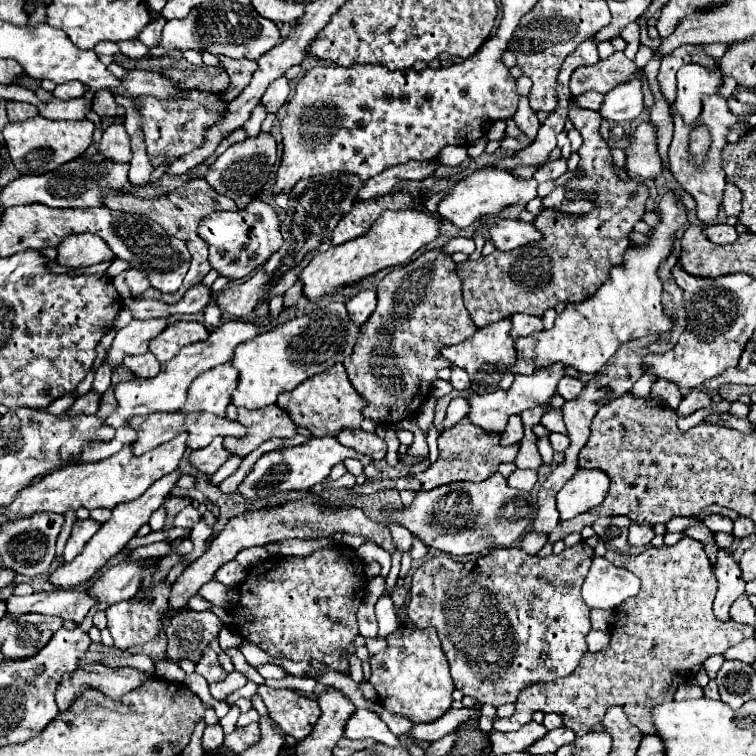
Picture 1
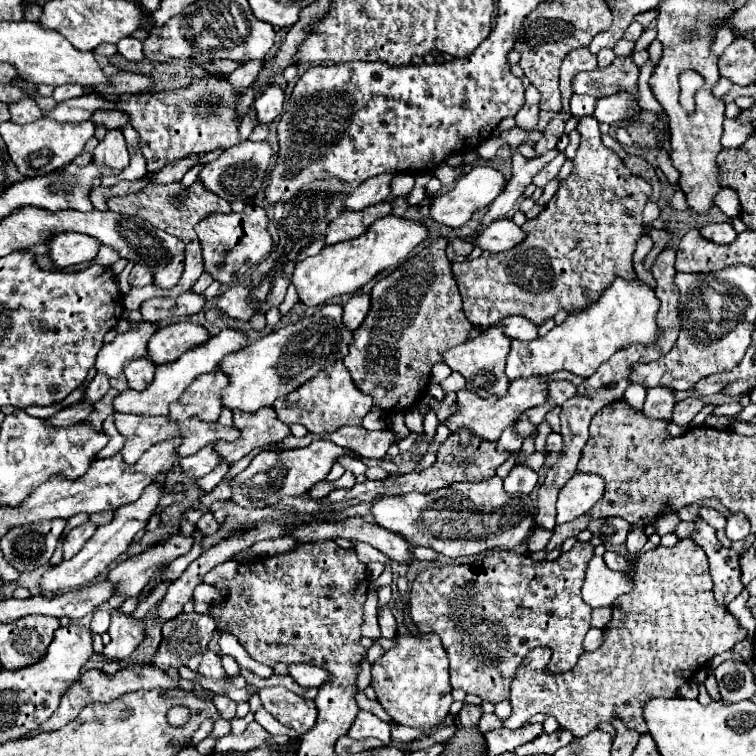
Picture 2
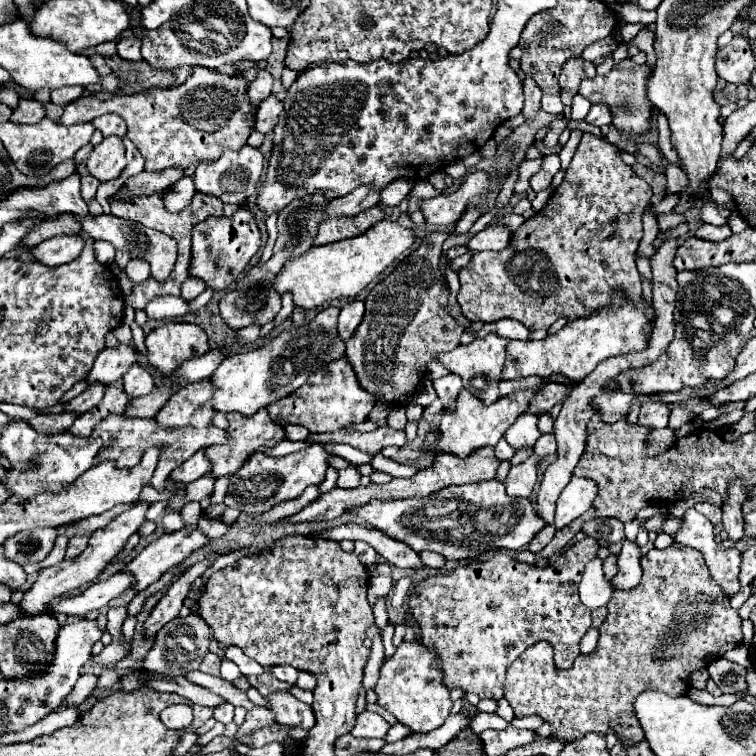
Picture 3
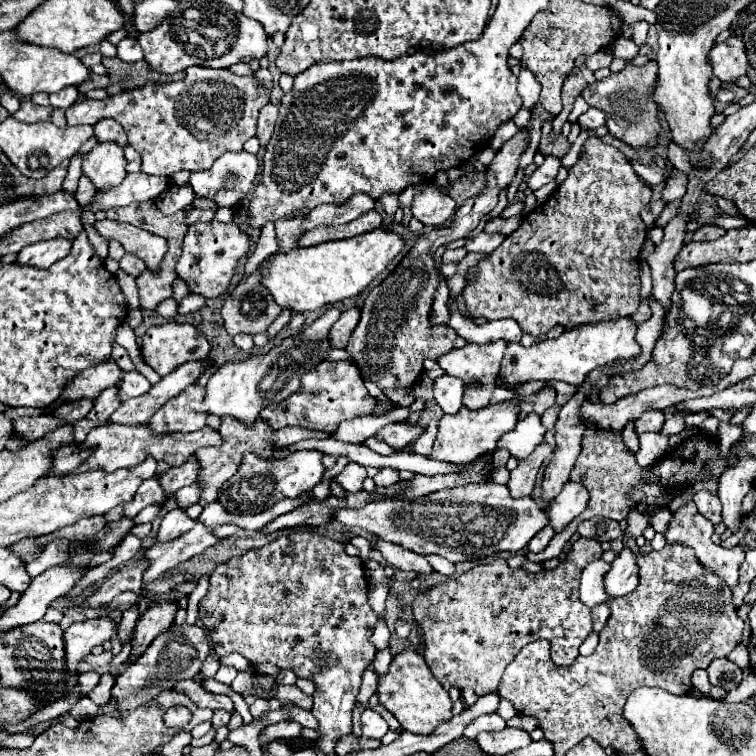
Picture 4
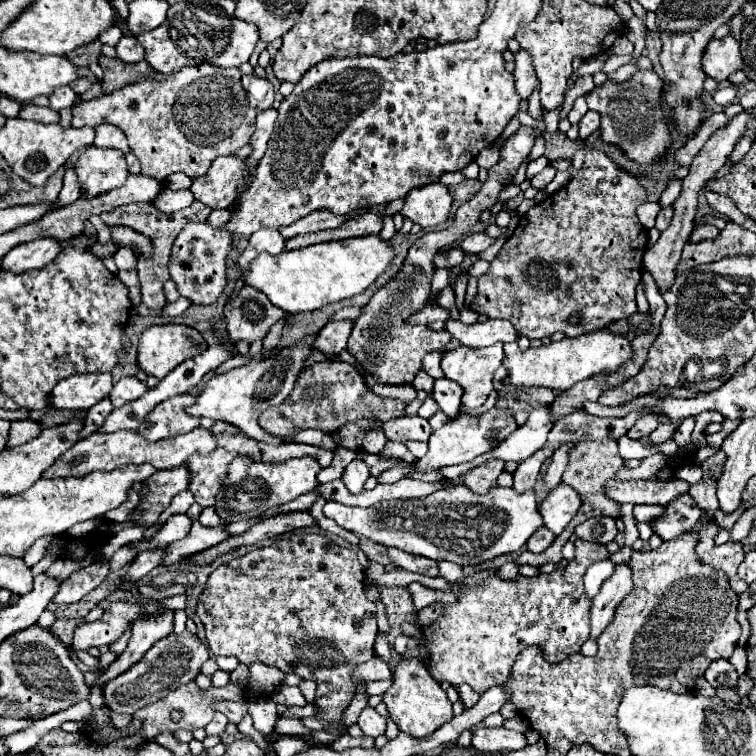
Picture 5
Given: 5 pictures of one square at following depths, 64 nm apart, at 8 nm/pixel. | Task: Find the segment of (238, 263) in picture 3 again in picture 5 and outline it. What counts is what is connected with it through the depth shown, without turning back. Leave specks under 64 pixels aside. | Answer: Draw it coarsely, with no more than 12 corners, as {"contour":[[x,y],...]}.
{"contour":[[188,224],[172,244],[170,278],[192,304],[226,286],[232,236]]}

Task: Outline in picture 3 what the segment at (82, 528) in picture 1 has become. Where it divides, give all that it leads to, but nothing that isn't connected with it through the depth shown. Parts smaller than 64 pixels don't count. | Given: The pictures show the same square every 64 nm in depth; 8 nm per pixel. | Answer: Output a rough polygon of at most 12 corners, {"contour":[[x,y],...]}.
{"contour":[[90,536],[70,538],[66,558],[84,552]]}

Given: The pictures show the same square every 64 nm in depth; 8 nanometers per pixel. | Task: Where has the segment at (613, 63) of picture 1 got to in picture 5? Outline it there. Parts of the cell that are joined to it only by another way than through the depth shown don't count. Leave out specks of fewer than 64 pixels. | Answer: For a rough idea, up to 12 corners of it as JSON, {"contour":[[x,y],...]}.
{"contour":[[638,70],[586,96],[600,140],[636,164],[672,146],[662,80]]}

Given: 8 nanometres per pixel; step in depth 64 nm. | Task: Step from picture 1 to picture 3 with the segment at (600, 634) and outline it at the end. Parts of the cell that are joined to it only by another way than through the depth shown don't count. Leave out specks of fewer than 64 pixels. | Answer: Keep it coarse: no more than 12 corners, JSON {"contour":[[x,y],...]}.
{"contour":[[590,628],[580,642],[580,652],[590,654],[598,644],[598,630]]}

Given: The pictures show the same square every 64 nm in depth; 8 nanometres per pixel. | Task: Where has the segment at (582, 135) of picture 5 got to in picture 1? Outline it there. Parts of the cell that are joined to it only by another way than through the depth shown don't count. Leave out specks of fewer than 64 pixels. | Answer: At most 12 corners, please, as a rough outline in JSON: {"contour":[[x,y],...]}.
{"contour":[[640,76],[610,90],[598,114],[610,122],[644,112]]}

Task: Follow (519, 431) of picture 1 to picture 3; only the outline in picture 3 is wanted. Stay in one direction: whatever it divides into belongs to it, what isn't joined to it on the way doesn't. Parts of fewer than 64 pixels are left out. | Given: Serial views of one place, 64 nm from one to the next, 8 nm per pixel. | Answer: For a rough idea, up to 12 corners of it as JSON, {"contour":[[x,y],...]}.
{"contour":[[502,438],[496,444],[496,458],[500,462],[514,456],[514,448]]}

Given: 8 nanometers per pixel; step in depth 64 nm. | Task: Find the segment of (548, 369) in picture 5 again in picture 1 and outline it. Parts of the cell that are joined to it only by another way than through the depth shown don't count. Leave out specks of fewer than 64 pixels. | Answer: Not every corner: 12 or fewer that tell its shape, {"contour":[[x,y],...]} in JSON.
{"contour":[[672,192],[644,248],[552,330],[518,338],[508,372],[560,362],[596,374],[622,344],[662,334],[656,270],[686,210]]}

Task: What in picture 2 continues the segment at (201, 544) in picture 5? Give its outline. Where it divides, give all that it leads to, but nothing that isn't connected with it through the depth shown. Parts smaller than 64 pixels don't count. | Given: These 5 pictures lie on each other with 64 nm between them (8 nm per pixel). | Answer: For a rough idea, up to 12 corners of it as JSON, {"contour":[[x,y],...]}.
{"contour":[[176,532],[120,562],[108,580],[116,594],[140,594],[156,570],[188,554],[192,536]]}

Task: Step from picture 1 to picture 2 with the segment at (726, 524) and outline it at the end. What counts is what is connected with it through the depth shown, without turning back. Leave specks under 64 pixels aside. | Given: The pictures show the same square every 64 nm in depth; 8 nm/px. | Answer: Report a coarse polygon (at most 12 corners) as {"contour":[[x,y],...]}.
{"contour":[[700,508],[700,516],[712,528],[724,528],[726,518],[714,508]]}

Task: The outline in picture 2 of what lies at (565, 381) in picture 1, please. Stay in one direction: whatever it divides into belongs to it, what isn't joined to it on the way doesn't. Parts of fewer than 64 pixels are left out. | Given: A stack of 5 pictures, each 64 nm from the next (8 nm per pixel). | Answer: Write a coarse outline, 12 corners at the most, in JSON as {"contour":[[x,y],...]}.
{"contour":[[550,382],[548,402],[562,406],[576,394],[570,382]]}

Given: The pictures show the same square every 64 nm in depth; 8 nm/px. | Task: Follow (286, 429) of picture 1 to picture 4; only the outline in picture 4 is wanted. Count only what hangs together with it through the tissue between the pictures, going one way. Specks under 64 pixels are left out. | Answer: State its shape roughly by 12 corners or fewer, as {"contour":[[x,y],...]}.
{"contour":[[222,418],[222,446],[200,448],[200,506],[238,470],[242,454],[272,458],[274,434],[260,418],[254,428]]}

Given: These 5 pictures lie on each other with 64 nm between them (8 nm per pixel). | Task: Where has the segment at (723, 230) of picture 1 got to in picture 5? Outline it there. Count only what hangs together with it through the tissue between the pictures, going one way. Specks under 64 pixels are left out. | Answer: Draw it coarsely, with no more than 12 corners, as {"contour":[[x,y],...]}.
{"contour":[[712,224],[696,226],[690,242],[702,242],[714,238],[718,228]]}

